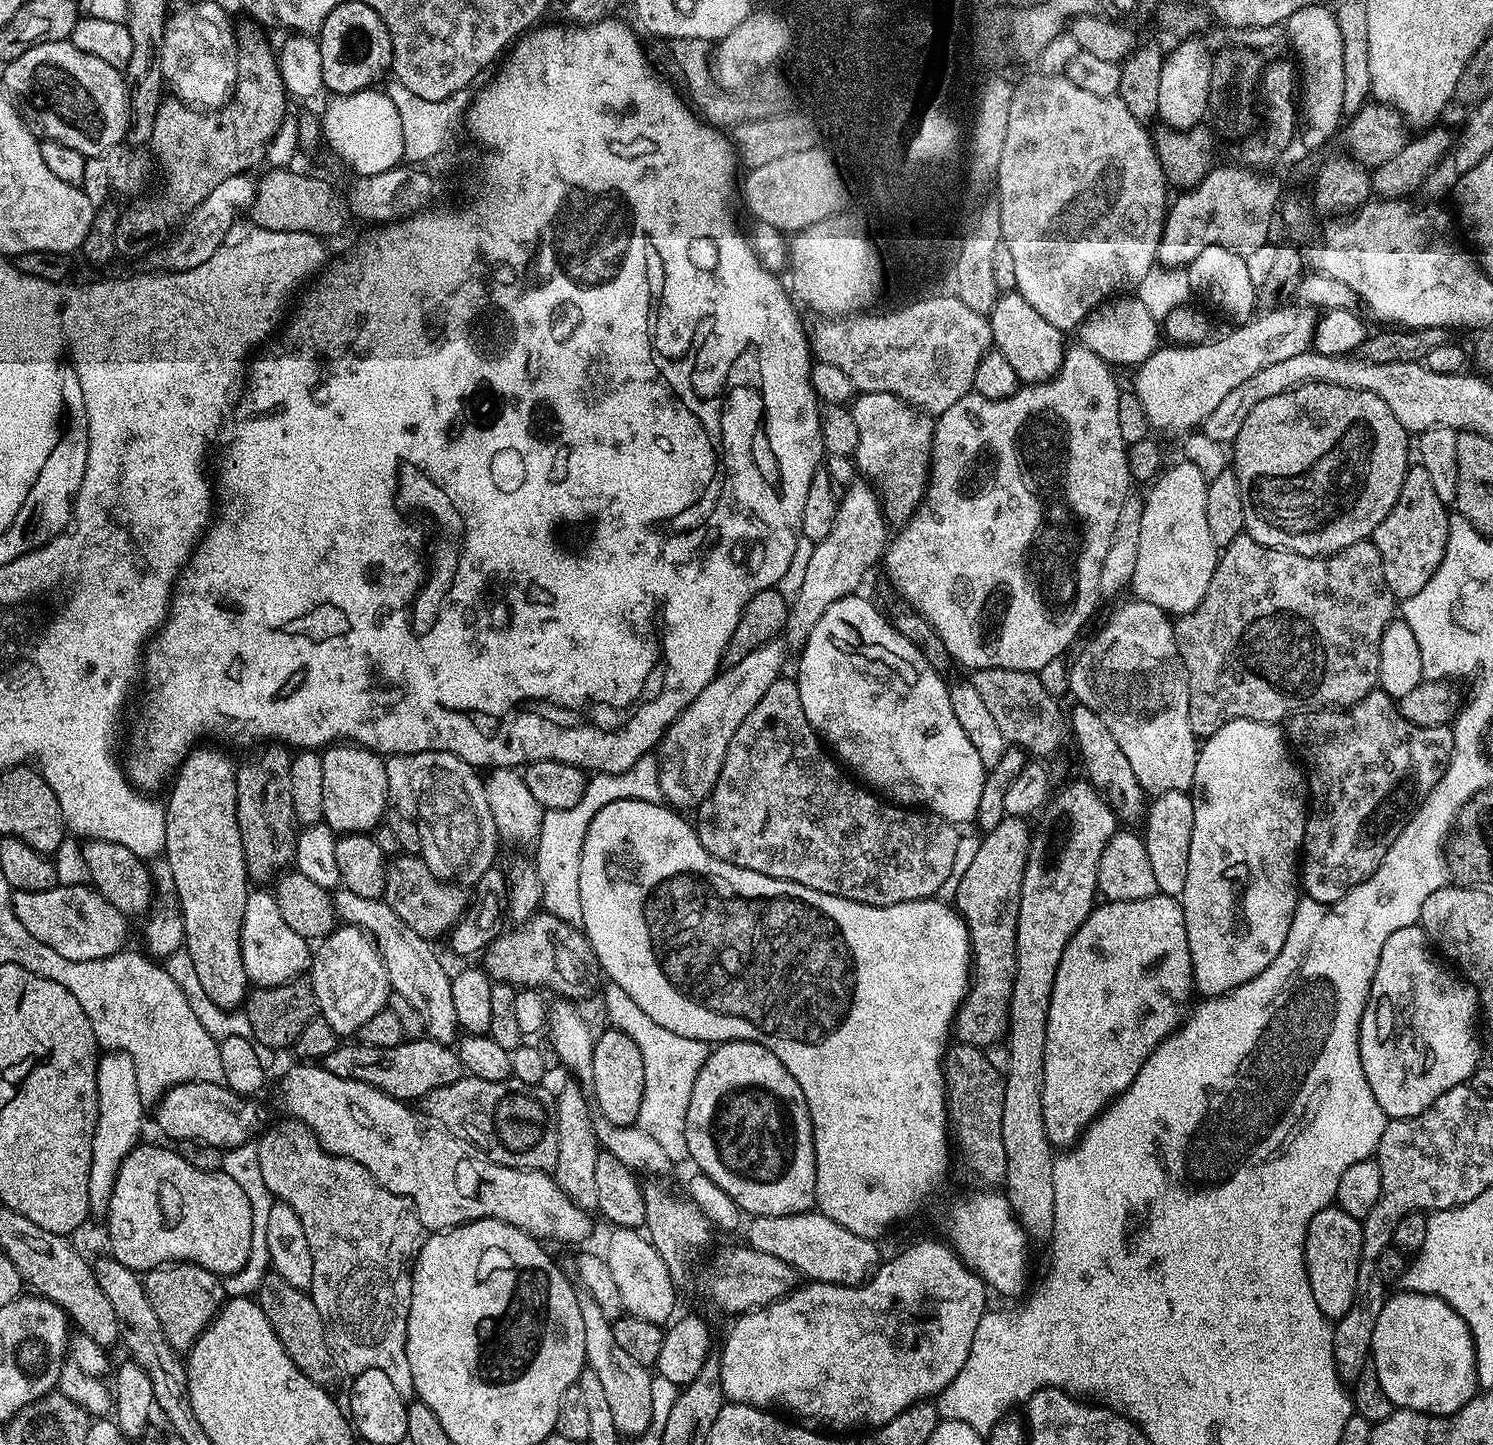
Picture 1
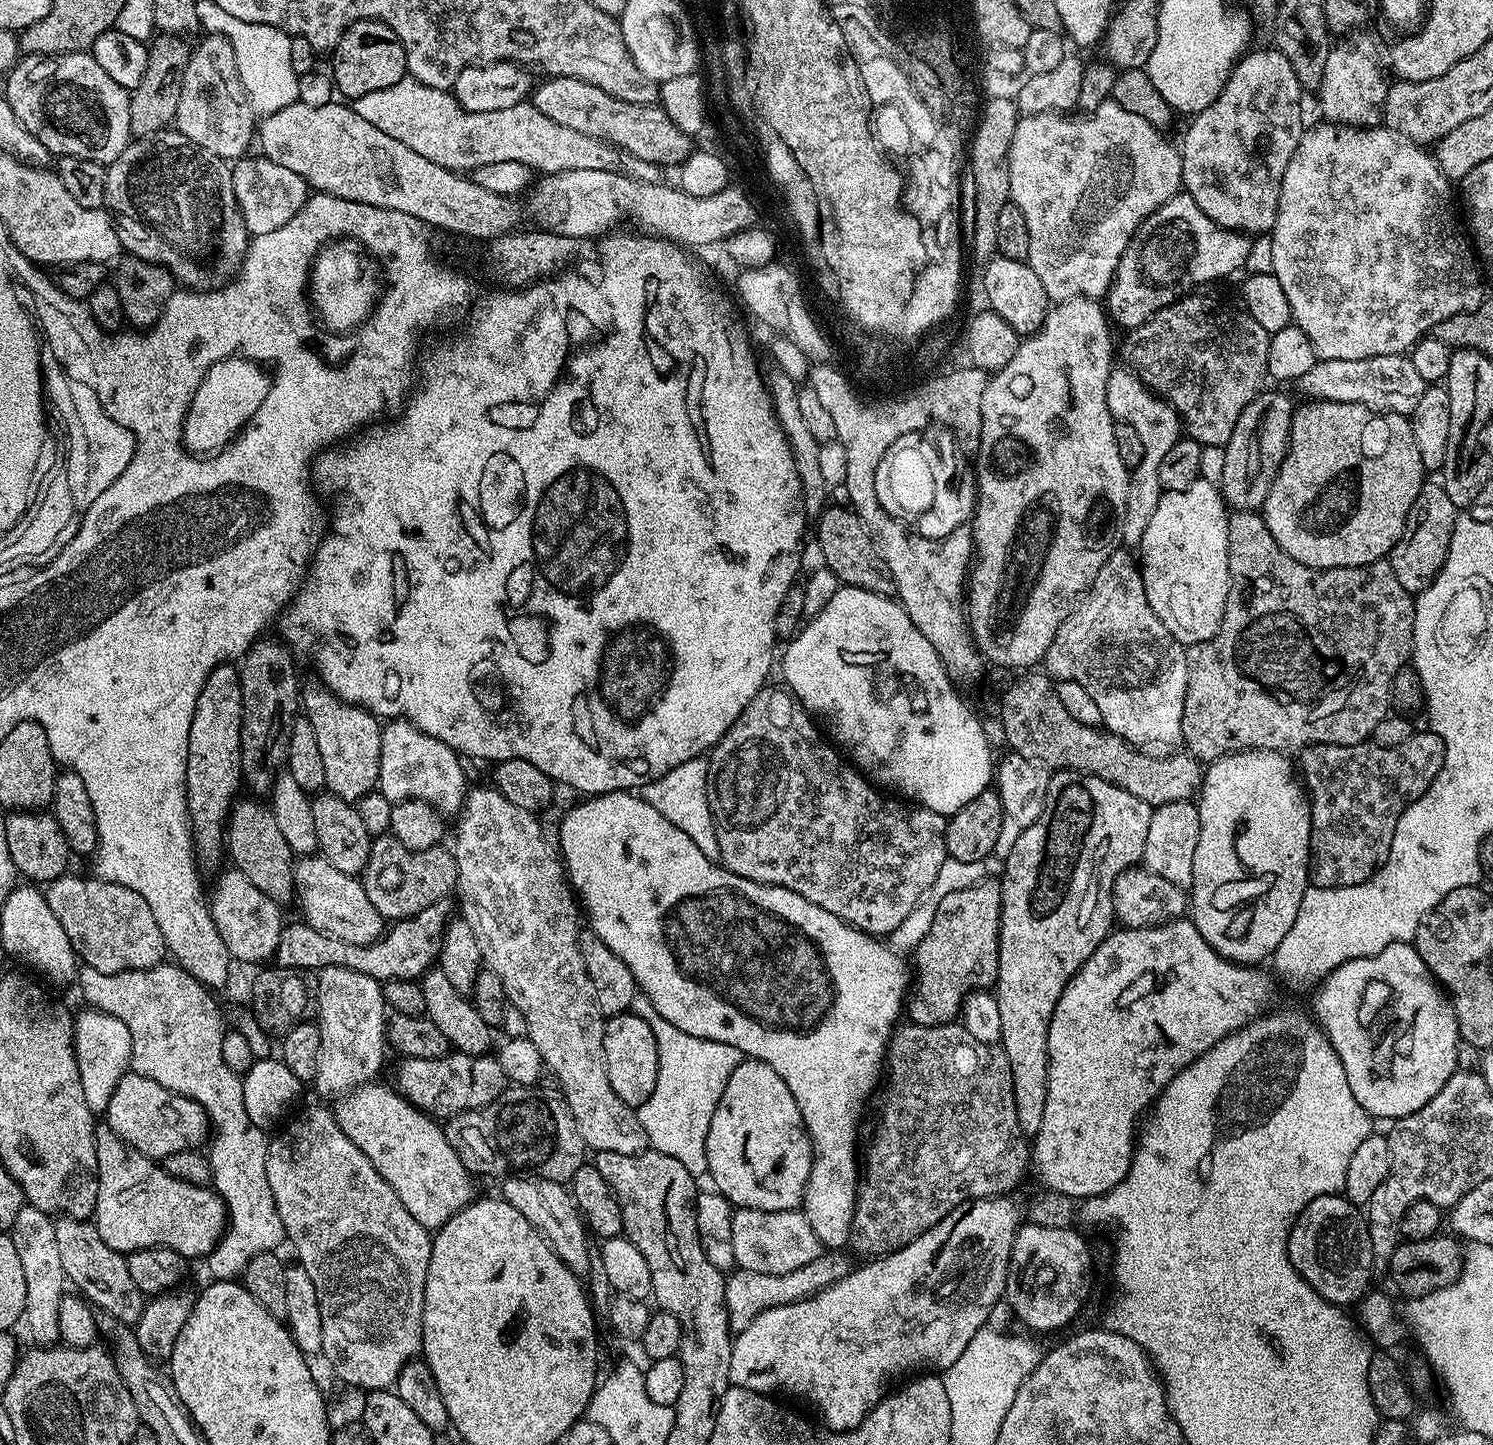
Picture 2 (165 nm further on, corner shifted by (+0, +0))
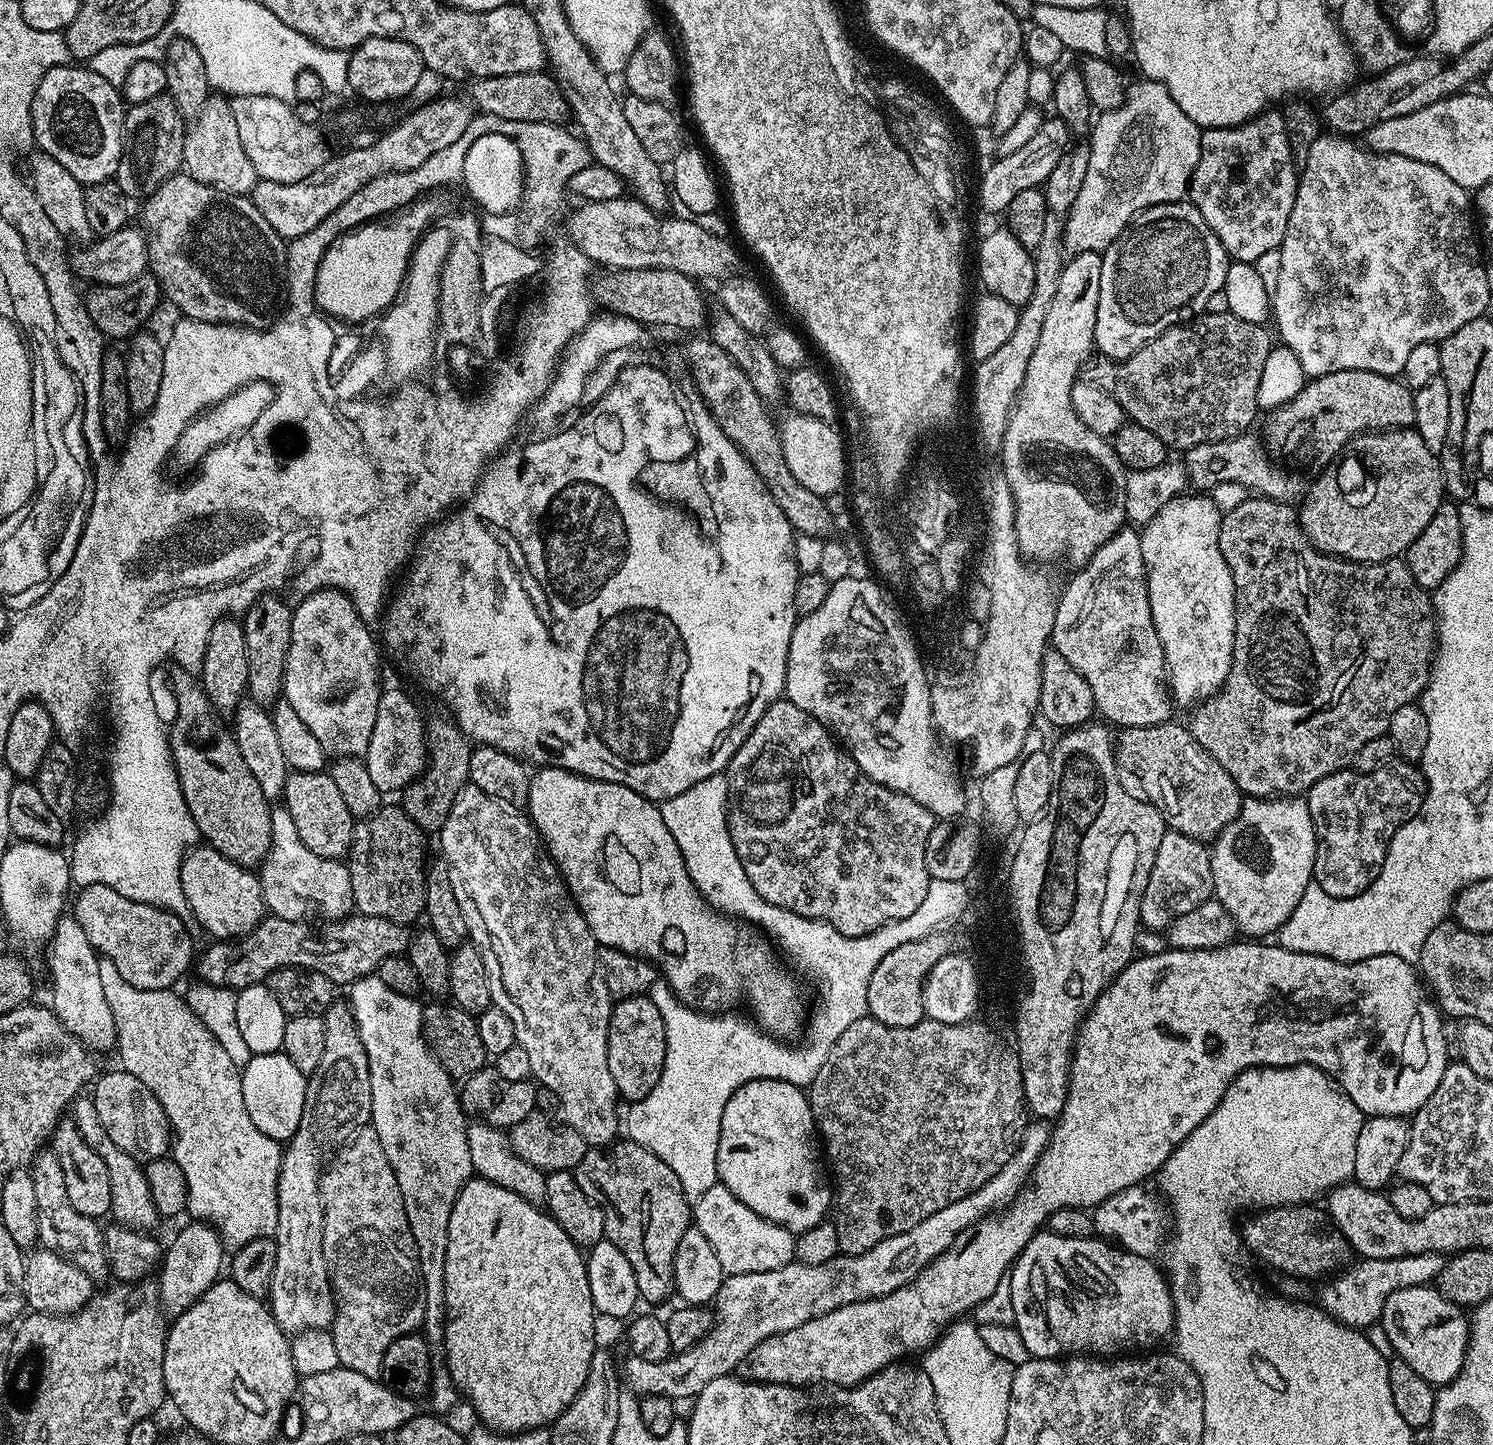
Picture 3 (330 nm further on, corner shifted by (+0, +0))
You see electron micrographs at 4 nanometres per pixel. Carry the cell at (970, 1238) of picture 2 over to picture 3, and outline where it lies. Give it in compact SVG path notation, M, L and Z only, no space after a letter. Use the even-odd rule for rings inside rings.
M1233 942L1221 948L1206 950L1186 950L1174 948L1163 950L1152 955L1137 955L1112 979L1102 995L1092 1003L1092 1009L1080 1022L1076 1034L1076 1042L1072 1049L1072 1069L1068 1072L1068 1093L1066 1106L1062 1114L1056 1117L1050 1128L1048 1144L1036 1160L1030 1179L1016 1193L1011 1204L999 1214L989 1214L973 1224L971 1228L958 1234L948 1249L937 1260L932 1260L906 1286L894 1290L877 1300L854 1302L850 1306L842 1306L838 1310L830 1310L830 1314L822 1314L810 1322L802 1322L802 1326L794 1326L794 1330L786 1330L786 1334L774 1334L774 1338L766 1338L748 1355L742 1365L742 1372L749 1380L759 1380L761 1384L789 1384L795 1388L812 1388L813 1386L835 1386L852 1388L861 1384L884 1368L903 1361L907 1352L923 1354L944 1334L944 1330L955 1324L958 1318L975 1313L976 1307L998 1286L1000 1279L1007 1275L1014 1261L1020 1257L1020 1251L1036 1237L1037 1232L1047 1225L1049 1218L1056 1212L1065 1210L1092 1210L1097 1204L1117 1194L1120 1190L1144 1184L1147 1176L1155 1177L1160 1167L1170 1158L1170 1154L1195 1128L1205 1120L1222 1102L1222 1094L1242 1074L1251 1068L1289 1068L1299 1064L1309 1064L1321 1068L1330 1079L1358 1106L1365 1117L1370 1116L1403 1116L1411 1117L1438 1090L1438 1082L1442 1082L1442 1074L1450 1063L1446 1054L1446 1040L1443 1037L1442 1013L1430 999L1417 969L1402 956L1371 956L1365 960L1345 962L1331 960L1318 954L1302 954L1291 952L1280 947L1276 942Z

